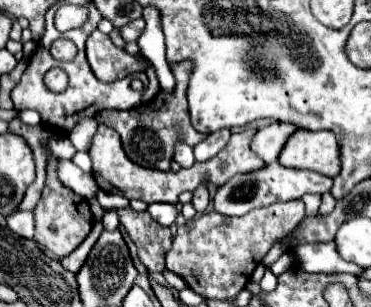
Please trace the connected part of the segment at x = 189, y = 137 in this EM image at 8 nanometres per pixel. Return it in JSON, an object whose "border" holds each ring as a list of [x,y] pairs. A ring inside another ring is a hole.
{"border":[[[190,62],[182,64],[170,64],[174,76],[176,76],[176,90],[174,94],[164,94],[160,92],[152,102],[142,104],[132,110],[100,110],[96,114],[96,120],[114,128],[120,138],[122,146],[136,164],[146,166],[146,168],[156,168],[156,170],[170,170],[170,162],[174,156],[174,142],[182,138],[188,146],[196,146],[208,134],[200,134],[192,128],[190,116],[188,116],[188,102],[186,102],[186,86],[188,86],[188,74],[190,74]],[[134,144],[134,146],[132,146]]]}

